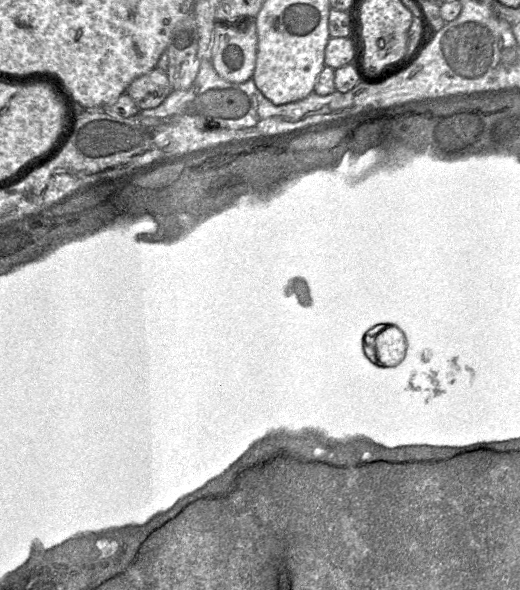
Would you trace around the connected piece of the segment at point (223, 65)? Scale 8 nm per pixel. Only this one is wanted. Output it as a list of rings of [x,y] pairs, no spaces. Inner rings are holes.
[[[254,19],[217,23],[210,60],[217,74],[231,83],[252,79],[257,58]]]

